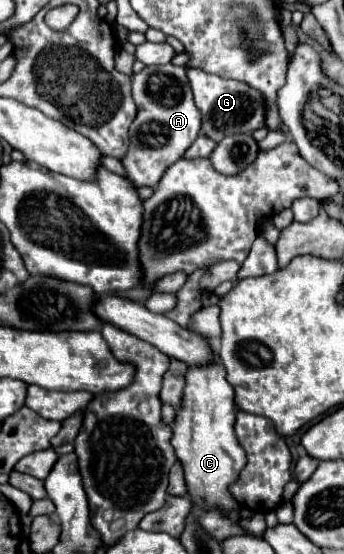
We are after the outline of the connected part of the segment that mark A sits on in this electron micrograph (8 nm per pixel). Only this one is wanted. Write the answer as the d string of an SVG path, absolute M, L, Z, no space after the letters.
M145 66L139 74L131 76L131 84L133 100L137 104L137 118L131 124L127 154L121 158L121 164L125 168L125 178L135 188L153 188L165 170L175 164L199 136L201 114L193 102L191 86L183 66Z

